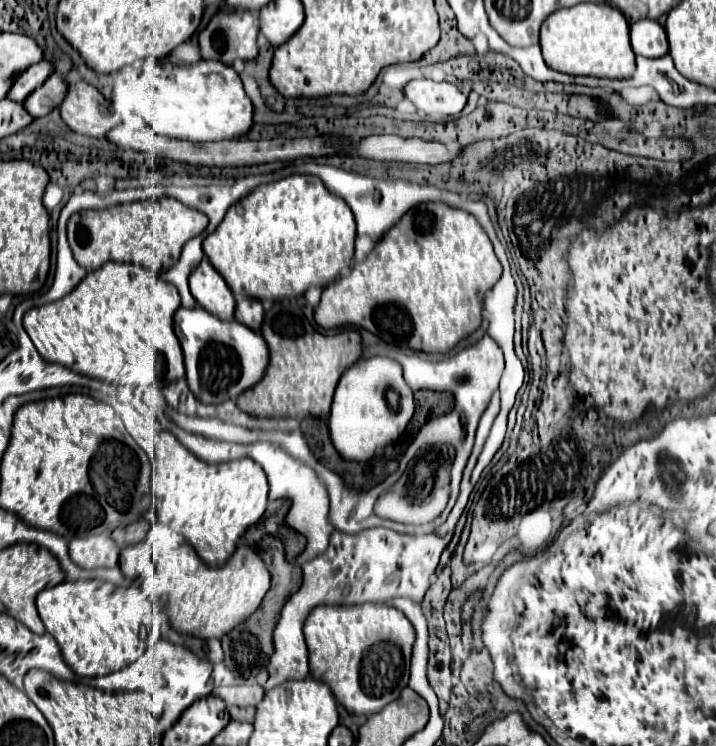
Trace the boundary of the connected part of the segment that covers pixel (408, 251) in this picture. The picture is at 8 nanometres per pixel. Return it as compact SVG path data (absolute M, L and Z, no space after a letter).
M428 202L412 208L392 230L388 230L368 258L354 264L346 278L324 288L322 300L314 310L314 320L322 328L354 324L388 340L388 344L408 346L426 354L444 354L480 328L482 298L500 276L502 264L478 220L464 210L440 202Z

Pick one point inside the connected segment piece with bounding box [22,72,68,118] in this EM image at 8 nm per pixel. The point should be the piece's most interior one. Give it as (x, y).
(49, 95)

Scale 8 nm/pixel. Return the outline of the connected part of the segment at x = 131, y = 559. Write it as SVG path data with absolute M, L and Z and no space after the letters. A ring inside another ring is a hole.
M140 542L140 544L124 548L120 552L120 566L126 570L124 576L128 580L136 580L136 578L142 578L148 572L152 572L154 564L152 564L152 558L150 558L148 544Z

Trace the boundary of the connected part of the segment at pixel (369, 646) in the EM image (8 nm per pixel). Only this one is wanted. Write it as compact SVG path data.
M358 604L358 606L316 606L306 624L304 638L310 654L310 676L330 686L334 700L350 714L374 714L400 696L402 686L408 682L410 654L414 644L414 628L410 620L396 608L384 604Z

